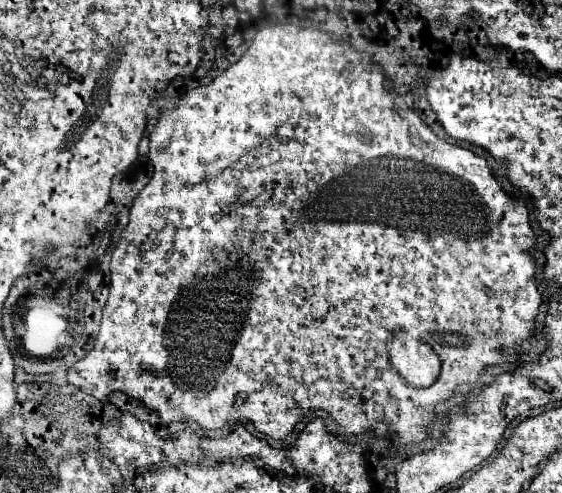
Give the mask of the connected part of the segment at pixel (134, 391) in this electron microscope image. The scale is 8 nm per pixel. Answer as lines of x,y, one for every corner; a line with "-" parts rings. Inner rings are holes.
275,24
275,26
261,26
257,36
253,38
249,50
243,54
243,58
235,64
231,64
221,76
217,76
211,84
207,86
199,86
199,88
193,88
189,90
177,104
173,110
161,114
159,122
155,124
153,132
151,132
151,150
149,150
149,158
153,162
153,178
151,182
143,188
143,192
135,198
133,206
131,206
131,214
129,214
129,224
125,226
125,232
123,232
123,240
121,244
115,248
113,252
113,258
111,258
111,292
109,292
109,300
103,308
103,320
101,320
101,328
99,328
99,334
97,334
97,340
95,340
95,346
93,350
83,358
79,360
77,364
73,364
73,368
69,370
69,382
75,384
77,388
81,388
83,392
99,398
99,400
105,400
105,396
113,390
121,390
125,392
127,396
131,398
137,398
137,400
143,400
145,406
153,408
159,412
163,424
171,424
173,420
181,420
181,418
193,418
199,422
199,426
203,430
215,430
215,428
223,428
225,424
229,424
231,420
237,422
237,420
251,420
255,424
255,428
267,436
271,436
273,440
285,440
287,434
295,428
295,424
299,422
299,418
307,412
307,410
327,410
331,412
331,416
337,420
337,424
341,426
341,434
343,436
358,436
365,432
371,432
377,438
388,438
391,430
395,430
396,435
391,435
391,450
387,450
387,454
391,456
399,456
399,459
405,460
409,456
418,453
419,451
430,450
435,446
437,440
441,438
443,432
447,429
447,413
451,409
447,409
445,413
446,401
450,399
457,399
457,403
465,401
465,394
468,394
471,390
480,388
478,384
482,382
479,380
479,376
482,376
485,370
491,366
491,364
501,364
505,362
507,358
501,354
501,348
509,348
513,346
517,340
527,340
531,336
531,328
533,328
533,322
535,322
535,316
537,316
537,310
539,310
539,304
541,304
541,294
537,290
537,284
535,284
535,262
533,258
529,256
529,248
533,246
535,242
535,236
533,236
533,230
529,226
529,214
527,214
527,208
523,202
517,202
517,200
511,200
503,190
501,186
497,184
497,180
493,178
493,174
489,172
489,166
485,162
485,158
479,158
475,156
471,150
465,150
461,146
453,146
441,138
437,138
429,128
427,124
413,112
407,108
407,104
403,102
402,98
395,92
393,83
381,70
377,64
373,64
369,60
369,56
365,52
357,52
353,50
347,42
341,42
341,40
335,40
331,38
329,34
325,34
323,30
319,28
299,28
295,24
-
395,328
415,328
417,332
421,332
421,338
423,342
427,342
429,346
435,348
435,352
439,354
439,358
443,358
443,370
437,378
437,382
430,387
435,387
435,390
429,390
427,388
413,388
409,382
405,382
395,366
390,363
387,344
389,336
393,334

